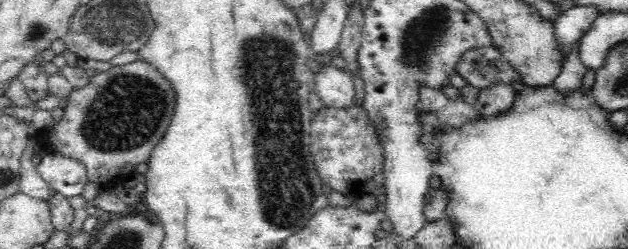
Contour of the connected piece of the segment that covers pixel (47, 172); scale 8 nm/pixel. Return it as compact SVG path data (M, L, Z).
M60 152L42 156L37 169L42 179L64 197L79 196L88 182L84 164L70 156L63 156Z

